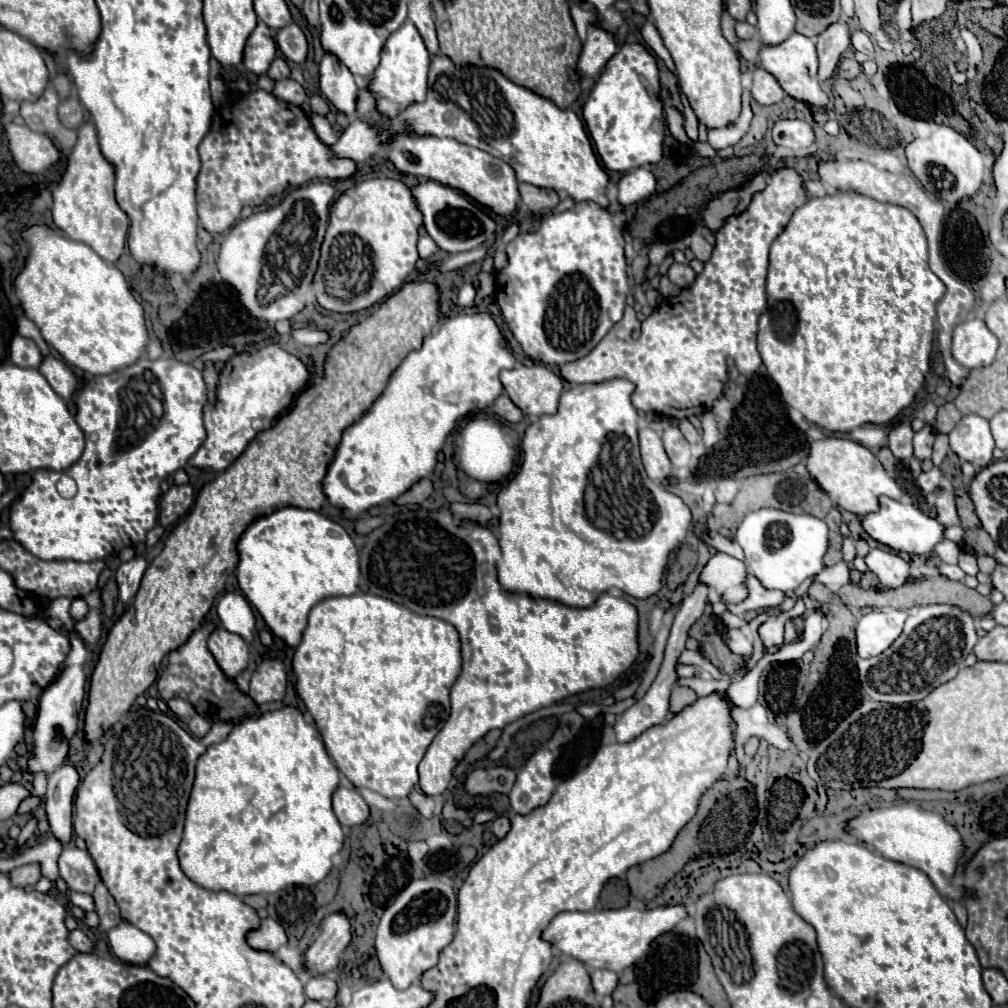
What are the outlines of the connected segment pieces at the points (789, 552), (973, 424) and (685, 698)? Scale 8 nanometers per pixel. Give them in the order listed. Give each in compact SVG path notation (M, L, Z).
M777 508L749 512L737 528L735 540L745 552L747 566L765 588L793 592L803 580L817 576L825 568L827 524L811 514L791 514Z
M967 414L961 422L949 432L951 450L971 462L977 468L985 468L993 460L993 436L989 430L989 422L983 416Z
M673 686L673 690L671 690L671 702L669 702L669 712L671 712L671 714L679 714L683 708L695 704L697 698L699 698L699 696L697 696L691 688Z

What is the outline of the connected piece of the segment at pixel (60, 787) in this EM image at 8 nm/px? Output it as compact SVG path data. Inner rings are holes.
M61 766L49 774L47 794L45 794L45 812L51 834L67 846L73 836L73 794L79 784L79 774L73 766Z

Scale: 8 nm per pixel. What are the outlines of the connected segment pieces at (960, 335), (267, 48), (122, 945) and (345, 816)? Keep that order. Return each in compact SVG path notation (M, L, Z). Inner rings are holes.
M969 318L953 330L953 356L965 368L991 366L997 354L997 338L983 320Z
M259 22L247 40L247 46L243 52L243 64L251 72L261 76L267 72L271 60L275 58L275 52L277 52L277 46L271 36L271 30L267 28L267 24Z
M121 922L119 926L107 932L107 938L109 938L111 952L129 964L145 966L147 960L155 952L155 944L151 942L151 938L145 932L141 932L139 928L135 928L133 924Z
M339 786L333 794L333 810L337 820L343 826L361 826L369 820L369 806L365 804L363 796L353 790Z

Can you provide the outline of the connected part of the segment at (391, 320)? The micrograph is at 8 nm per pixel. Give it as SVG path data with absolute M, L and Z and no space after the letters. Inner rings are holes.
M431 282L403 286L369 318L353 326L349 338L333 346L327 354L325 378L303 390L291 412L279 418L273 428L259 432L243 456L203 486L185 522L173 528L161 554L149 564L135 596L139 598L139 612L137 606L131 606L109 630L91 674L83 726L85 742L99 740L119 722L135 698L157 680L157 662L185 644L199 628L227 576L237 568L237 542L253 520L285 506L319 510L325 504L319 480L323 480L327 460L331 460L343 428L375 402L391 372L407 352L419 348L437 320L437 288Z

